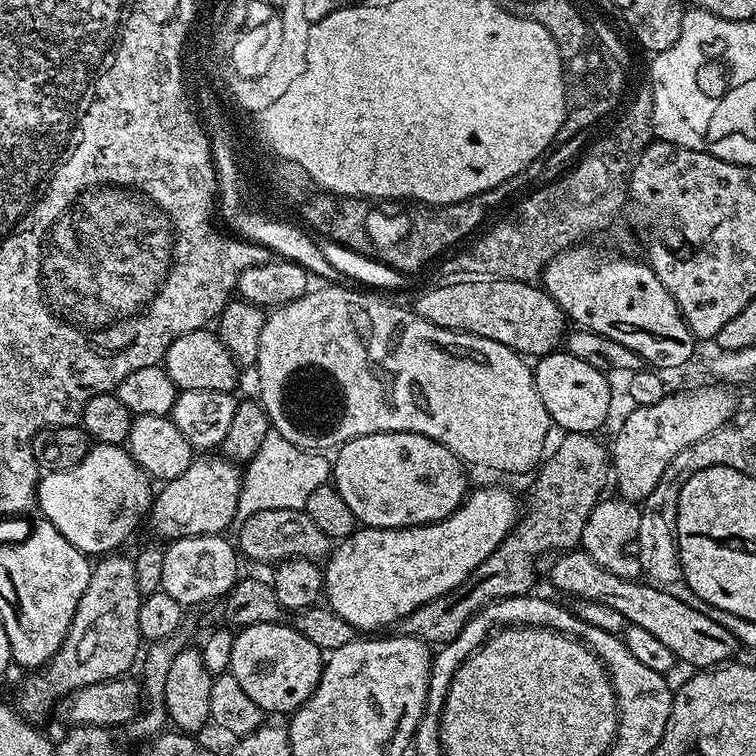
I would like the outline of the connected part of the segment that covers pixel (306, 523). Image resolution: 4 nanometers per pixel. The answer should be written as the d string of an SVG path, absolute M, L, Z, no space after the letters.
M287 508L286 510L258 510L258 514L250 514L239 521L240 540L238 548L252 560L260 564L275 566L282 560L315 560L323 561L330 552L330 541L303 510Z

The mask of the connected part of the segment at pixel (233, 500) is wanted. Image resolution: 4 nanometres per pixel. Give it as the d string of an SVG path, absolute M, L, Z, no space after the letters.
M204 454L201 458L193 459L192 465L178 478L167 481L163 485L161 492L155 493L154 499L150 505L150 520L156 527L158 535L164 539L164 542L190 538L191 536L215 536L223 533L224 528L228 528L237 519L238 498L240 497L240 481L242 472L233 461L220 454Z

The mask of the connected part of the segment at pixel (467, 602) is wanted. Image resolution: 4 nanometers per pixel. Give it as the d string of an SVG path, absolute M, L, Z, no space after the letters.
M570 432L561 437L552 457L550 452L539 465L528 496L528 509L525 512L523 509L508 537L453 592L434 598L410 613L402 621L403 635L416 636L429 646L449 644L462 634L462 626L486 605L502 598L529 595L535 589L532 587L536 584L536 563L543 556L567 552L580 544L586 518L590 518L594 506L602 499L601 493L592 492L592 487L610 480L610 452L605 441L603 444L596 440L600 438L590 432Z

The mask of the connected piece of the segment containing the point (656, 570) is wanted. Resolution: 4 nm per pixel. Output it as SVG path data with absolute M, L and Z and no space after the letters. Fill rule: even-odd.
M666 476L658 478L658 486L650 490L648 497L642 501L640 508L640 533L638 534L638 554L640 559L640 570L643 579L652 584L658 590L666 594L674 594L678 602L684 602L685 592L680 588L687 588L688 583L682 570L680 551L678 550L678 522L676 521L676 507L682 490L676 493L676 482L666 482ZM666 486L674 486L674 492L668 492Z

